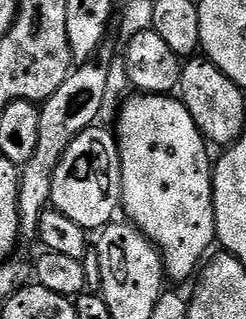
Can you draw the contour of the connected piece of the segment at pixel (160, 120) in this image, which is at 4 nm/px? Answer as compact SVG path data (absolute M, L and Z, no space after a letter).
M139 92L133 93L131 96L133 98L125 100L124 107L121 108L120 115L116 118L116 126L114 125L116 147L120 153L120 204L122 214L131 225L135 226L156 247L160 259L164 261L165 275L171 281L173 278L176 282L184 282L188 277L189 281L199 271L206 255L213 249L213 247L211 248L212 242L214 246L214 243L217 241L216 221L214 220L214 196L212 195L212 167L214 165L214 158L213 155L208 155L208 150L210 151L209 143L205 142L204 135L201 134L198 124L194 124L194 116L190 116L190 112L184 107L184 103L180 101L179 97L162 94L141 94Z

